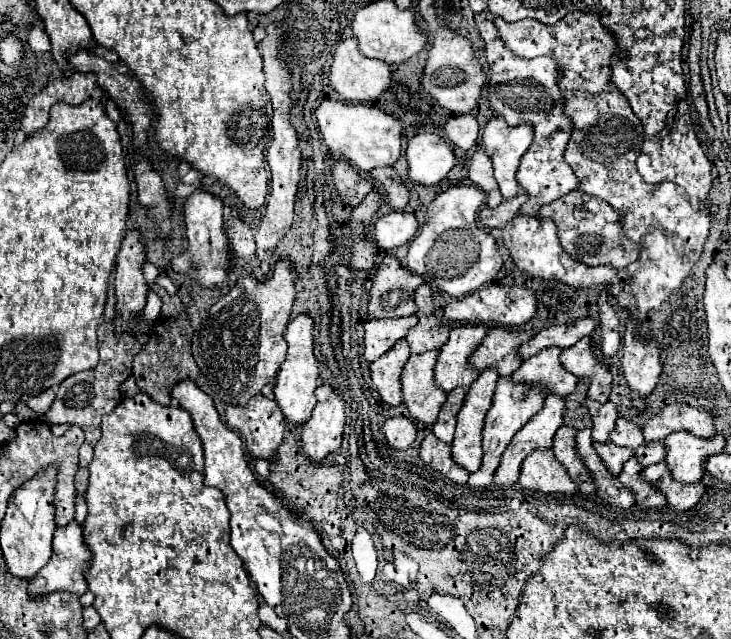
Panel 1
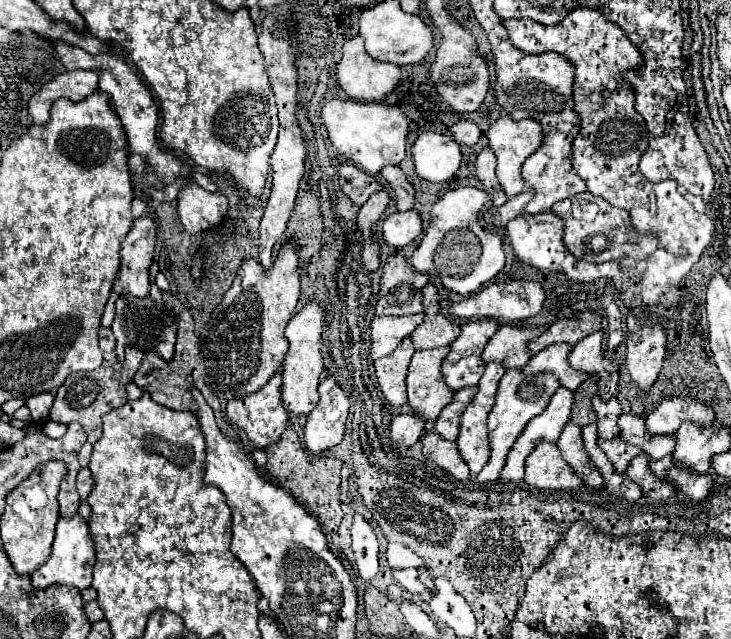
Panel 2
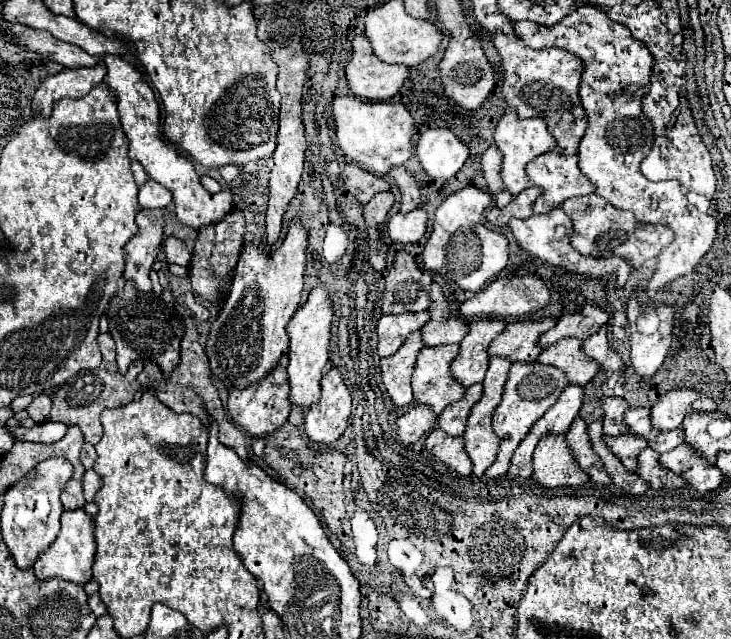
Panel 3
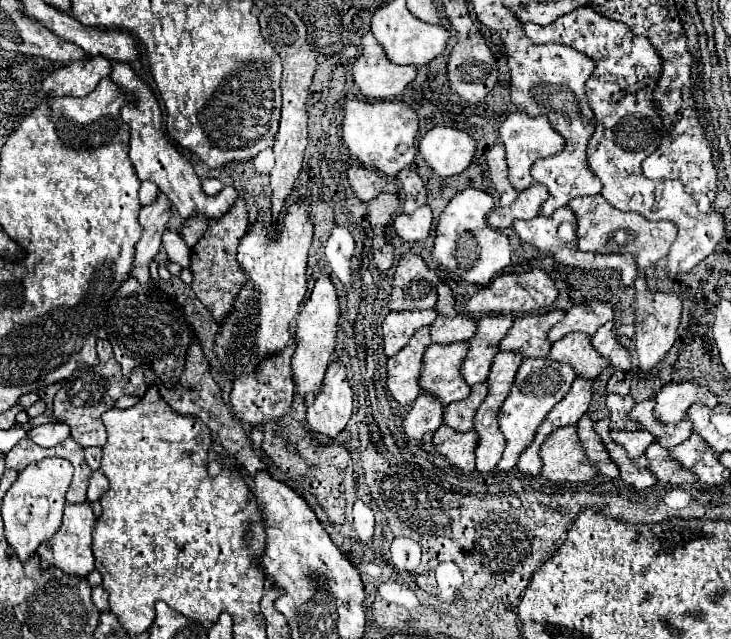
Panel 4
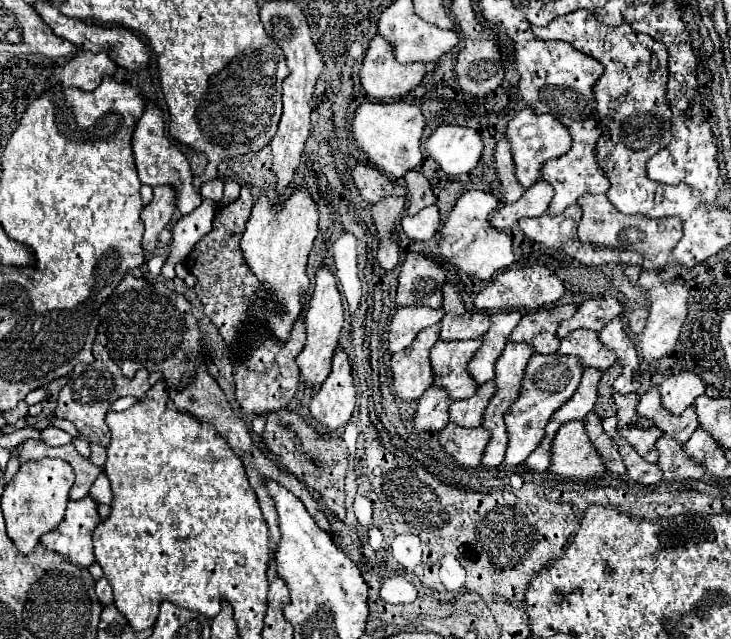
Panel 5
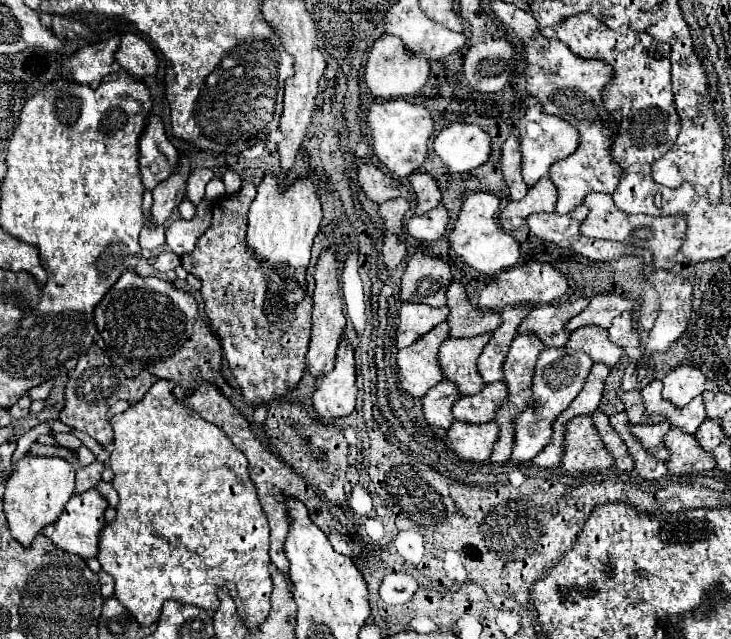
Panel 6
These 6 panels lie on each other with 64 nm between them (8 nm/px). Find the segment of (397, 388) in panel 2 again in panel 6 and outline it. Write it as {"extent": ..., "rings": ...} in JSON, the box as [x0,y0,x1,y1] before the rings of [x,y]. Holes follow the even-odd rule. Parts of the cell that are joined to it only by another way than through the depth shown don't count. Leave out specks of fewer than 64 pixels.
{"extent":[396,322,448,398],"rings":[[[446,322],[434,326],[428,334],[418,338],[412,346],[404,350],[396,350],[396,368],[400,378],[402,394],[410,398],[420,398],[442,380],[440,366],[436,360],[438,346],[448,338]]]}

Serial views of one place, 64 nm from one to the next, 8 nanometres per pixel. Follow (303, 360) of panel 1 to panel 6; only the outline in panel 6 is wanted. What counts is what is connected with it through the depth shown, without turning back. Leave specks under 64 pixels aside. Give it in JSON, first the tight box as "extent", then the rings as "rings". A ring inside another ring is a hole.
{"extent":[306,248,346,378],"rings":[[[328,248],[320,254],[316,272],[316,290],[312,294],[314,300],[314,312],[312,312],[312,334],[310,334],[310,346],[306,352],[306,370],[310,376],[320,378],[324,374],[328,374],[334,368],[334,356],[336,356],[336,348],[346,324],[344,312],[342,312],[342,298],[340,298],[340,284],[338,284],[338,262],[334,258],[334,248]]]}

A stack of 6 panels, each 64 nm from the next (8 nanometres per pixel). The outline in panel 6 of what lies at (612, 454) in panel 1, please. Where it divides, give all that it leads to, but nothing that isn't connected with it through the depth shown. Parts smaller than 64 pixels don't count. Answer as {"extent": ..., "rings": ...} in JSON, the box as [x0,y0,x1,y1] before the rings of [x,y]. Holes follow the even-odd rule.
{"extent":[630,422,670,460],"rings":[[[664,422],[654,424],[654,426],[630,426],[630,432],[640,440],[644,450],[658,460],[666,460],[670,456],[668,450],[662,446],[662,438],[668,430],[670,426],[666,426]]]}

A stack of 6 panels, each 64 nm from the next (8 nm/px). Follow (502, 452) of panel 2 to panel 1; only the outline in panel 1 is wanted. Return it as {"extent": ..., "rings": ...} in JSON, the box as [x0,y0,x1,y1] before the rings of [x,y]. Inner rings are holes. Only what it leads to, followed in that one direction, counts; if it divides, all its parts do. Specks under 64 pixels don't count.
{"extent":[466,378,546,488],"rings":[[[500,378],[498,380],[494,400],[492,400],[492,408],[486,414],[486,424],[482,430],[482,450],[484,450],[482,466],[470,474],[470,478],[466,482],[468,488],[486,488],[492,482],[492,474],[498,468],[502,452],[510,444],[512,436],[544,406],[544,398],[546,398],[546,394],[538,388],[532,388],[530,384],[514,384],[512,378]]]}

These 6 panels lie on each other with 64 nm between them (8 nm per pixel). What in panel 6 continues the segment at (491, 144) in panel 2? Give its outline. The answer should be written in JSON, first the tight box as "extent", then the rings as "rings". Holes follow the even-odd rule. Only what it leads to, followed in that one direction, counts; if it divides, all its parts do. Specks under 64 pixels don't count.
{"extent":[514,104,578,186],"rings":[[[534,104],[526,110],[526,114],[518,120],[516,124],[516,132],[514,132],[520,140],[520,154],[522,154],[522,178],[528,186],[534,186],[542,176],[548,174],[550,164],[554,164],[556,160],[562,160],[566,156],[570,156],[576,146],[578,146],[578,132],[564,122],[558,116],[550,116],[544,114],[540,104]]]}

